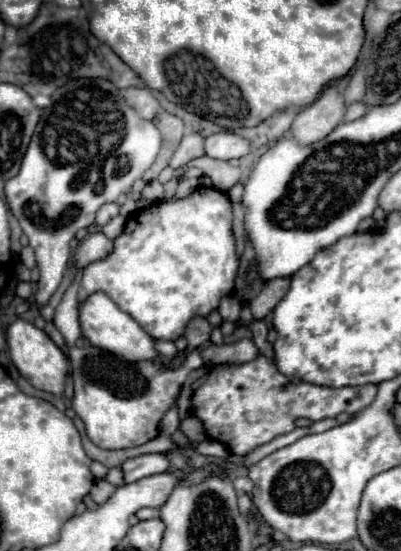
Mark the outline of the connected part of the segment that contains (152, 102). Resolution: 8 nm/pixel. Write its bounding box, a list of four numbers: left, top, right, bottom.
[124,88,160,120]

